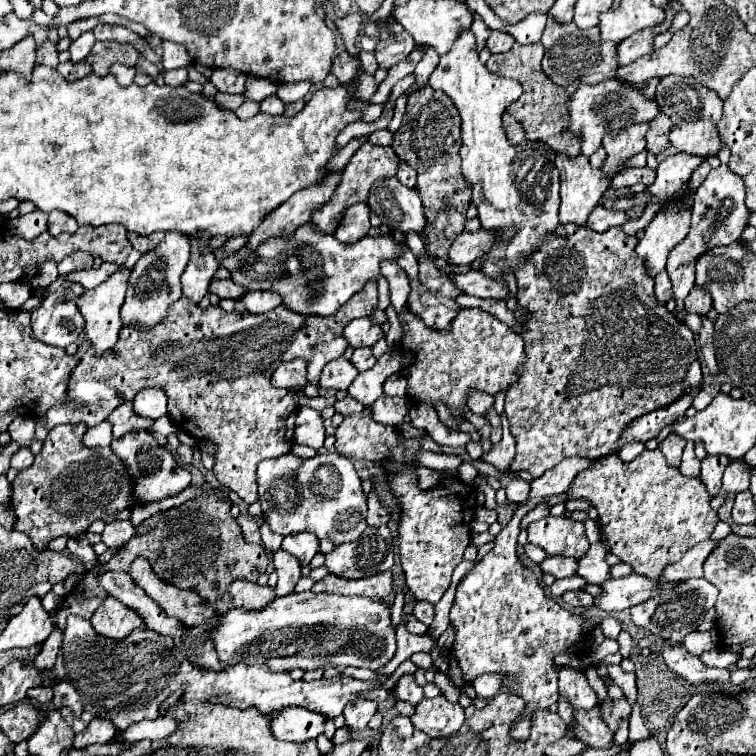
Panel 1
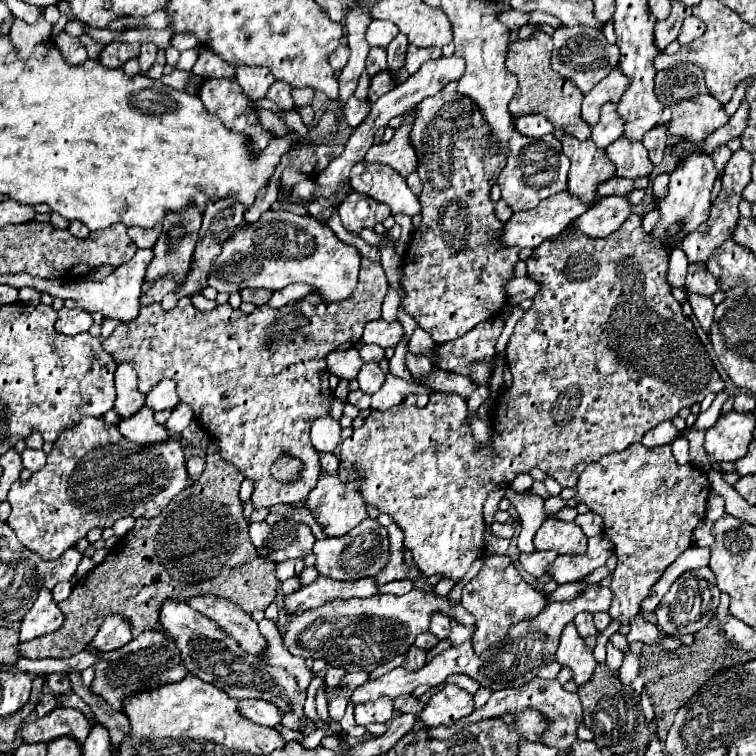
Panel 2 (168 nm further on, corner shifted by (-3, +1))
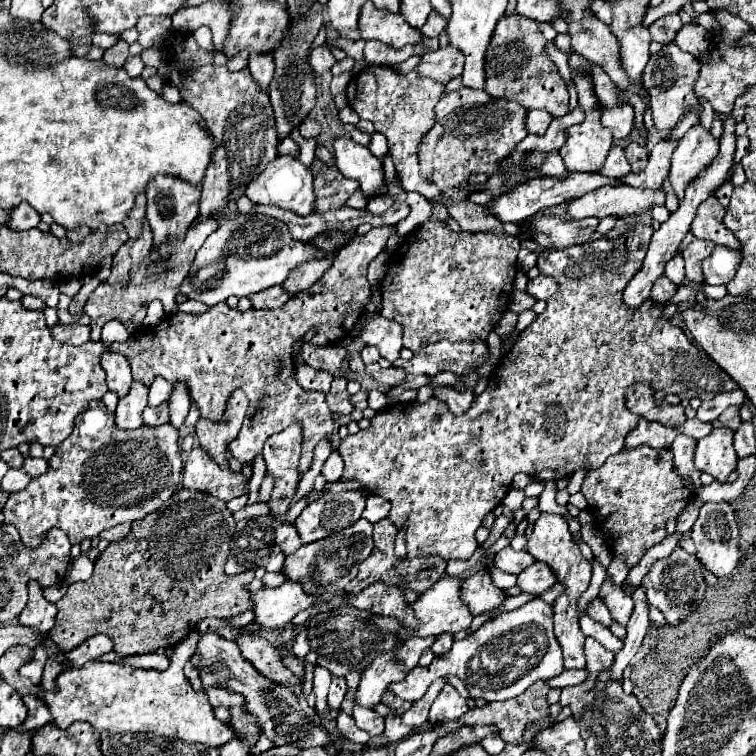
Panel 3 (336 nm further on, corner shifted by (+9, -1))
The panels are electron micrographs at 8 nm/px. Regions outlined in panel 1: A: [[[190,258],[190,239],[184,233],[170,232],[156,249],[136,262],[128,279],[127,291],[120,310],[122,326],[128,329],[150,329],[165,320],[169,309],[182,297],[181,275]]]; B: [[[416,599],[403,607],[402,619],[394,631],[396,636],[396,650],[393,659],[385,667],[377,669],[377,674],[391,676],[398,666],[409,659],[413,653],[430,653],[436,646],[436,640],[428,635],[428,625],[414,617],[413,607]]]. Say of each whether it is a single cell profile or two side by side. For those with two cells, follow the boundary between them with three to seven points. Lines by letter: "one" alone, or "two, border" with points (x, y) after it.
A: one
B: two, border (411, 615), (404, 619), (404, 627), (409, 632), (420, 635), (427, 633)

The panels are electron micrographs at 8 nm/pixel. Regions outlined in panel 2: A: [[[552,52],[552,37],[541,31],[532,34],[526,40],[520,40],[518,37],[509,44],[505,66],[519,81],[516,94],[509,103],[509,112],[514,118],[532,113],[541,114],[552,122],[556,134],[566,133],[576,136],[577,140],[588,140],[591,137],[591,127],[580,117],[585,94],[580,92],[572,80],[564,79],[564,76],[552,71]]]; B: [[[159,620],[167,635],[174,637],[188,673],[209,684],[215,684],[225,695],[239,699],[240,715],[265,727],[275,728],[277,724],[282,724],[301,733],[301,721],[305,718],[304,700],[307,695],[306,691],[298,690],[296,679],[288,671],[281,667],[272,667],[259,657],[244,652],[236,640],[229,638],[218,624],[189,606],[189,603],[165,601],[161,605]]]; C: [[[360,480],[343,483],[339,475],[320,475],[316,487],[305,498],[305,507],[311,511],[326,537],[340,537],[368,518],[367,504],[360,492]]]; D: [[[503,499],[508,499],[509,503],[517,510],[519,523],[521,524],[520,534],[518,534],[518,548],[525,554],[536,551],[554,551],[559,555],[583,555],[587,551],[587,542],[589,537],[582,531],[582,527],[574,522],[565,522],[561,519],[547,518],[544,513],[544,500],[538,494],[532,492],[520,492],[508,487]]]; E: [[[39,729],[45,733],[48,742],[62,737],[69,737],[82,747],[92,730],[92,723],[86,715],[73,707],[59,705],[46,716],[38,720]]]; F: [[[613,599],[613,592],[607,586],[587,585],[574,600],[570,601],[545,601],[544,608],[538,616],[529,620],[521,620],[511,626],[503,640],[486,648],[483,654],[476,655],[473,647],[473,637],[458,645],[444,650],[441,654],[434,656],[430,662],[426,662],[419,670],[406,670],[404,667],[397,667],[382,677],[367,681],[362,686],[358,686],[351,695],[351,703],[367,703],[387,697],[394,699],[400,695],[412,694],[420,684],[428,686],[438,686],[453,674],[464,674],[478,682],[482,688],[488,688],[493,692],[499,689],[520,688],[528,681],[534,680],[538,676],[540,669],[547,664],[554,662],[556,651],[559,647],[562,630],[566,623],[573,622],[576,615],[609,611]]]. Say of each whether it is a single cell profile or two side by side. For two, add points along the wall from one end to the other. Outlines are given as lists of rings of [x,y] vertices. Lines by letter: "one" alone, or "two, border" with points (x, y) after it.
A: one
B: two, border (239, 699), (251, 697), (268, 699), (281, 713), (280, 723)
C: one
D: two, border (546, 518), (542, 521), (532, 538), (533, 545), (537, 550)
E: one
F: one

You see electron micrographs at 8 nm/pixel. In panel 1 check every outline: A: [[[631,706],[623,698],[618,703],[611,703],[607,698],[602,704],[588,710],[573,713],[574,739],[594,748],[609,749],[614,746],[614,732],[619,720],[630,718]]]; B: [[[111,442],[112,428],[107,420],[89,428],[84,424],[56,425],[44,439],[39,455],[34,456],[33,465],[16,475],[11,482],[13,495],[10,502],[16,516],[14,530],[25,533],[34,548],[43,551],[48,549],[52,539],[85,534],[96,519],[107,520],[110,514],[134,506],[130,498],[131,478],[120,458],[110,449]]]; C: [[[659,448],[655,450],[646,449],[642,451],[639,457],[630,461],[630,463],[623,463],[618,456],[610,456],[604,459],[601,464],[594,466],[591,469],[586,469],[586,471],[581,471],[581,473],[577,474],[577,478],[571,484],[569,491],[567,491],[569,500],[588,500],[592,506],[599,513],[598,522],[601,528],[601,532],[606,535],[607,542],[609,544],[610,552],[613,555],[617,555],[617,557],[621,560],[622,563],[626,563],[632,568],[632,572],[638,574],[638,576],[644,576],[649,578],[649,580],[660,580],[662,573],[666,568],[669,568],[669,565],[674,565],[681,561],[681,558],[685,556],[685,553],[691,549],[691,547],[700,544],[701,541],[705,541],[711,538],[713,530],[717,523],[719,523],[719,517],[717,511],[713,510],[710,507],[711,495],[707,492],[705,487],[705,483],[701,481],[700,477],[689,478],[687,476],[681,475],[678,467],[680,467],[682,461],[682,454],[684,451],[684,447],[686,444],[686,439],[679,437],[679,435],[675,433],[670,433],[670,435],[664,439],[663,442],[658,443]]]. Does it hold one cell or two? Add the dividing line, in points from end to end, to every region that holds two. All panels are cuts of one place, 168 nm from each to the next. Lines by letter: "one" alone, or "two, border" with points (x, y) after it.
A: two, border (599, 705), (600, 716), (614, 731)
B: two, border (87, 427), (81, 437), (81, 442), (84, 446), (109, 447)
C: two, border (659, 448), (658, 451), (665, 461), (677, 468)

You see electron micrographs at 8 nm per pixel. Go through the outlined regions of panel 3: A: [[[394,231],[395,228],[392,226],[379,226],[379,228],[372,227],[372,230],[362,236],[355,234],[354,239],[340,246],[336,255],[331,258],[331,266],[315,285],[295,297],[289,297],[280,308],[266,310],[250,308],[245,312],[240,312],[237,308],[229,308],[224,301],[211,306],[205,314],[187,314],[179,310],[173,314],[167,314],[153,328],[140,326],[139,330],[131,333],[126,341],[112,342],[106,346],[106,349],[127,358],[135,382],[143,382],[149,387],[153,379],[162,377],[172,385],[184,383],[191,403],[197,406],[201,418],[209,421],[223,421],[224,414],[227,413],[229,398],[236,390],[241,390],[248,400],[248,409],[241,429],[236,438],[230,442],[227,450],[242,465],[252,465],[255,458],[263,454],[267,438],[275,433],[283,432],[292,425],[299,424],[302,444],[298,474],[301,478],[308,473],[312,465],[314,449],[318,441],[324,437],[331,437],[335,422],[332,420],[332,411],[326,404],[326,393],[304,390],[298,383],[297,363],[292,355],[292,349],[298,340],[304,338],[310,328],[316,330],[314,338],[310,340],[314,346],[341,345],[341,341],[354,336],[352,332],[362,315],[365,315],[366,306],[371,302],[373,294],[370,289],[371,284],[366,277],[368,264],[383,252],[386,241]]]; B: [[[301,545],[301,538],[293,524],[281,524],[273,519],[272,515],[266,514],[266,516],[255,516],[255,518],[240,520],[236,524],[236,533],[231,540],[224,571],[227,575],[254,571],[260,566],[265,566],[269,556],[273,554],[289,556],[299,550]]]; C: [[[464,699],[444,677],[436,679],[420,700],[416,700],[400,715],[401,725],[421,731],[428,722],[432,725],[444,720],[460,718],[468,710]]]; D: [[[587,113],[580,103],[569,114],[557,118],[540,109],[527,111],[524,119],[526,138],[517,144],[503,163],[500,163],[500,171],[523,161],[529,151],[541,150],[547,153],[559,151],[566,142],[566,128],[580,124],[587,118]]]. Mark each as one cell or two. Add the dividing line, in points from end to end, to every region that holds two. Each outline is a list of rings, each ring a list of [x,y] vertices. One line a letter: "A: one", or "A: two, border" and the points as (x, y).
A: one
B: one
C: two, border (446, 682), (430, 705), (427, 714), (428, 721)
D: two, border (553, 118), (543, 133), (527, 134)

